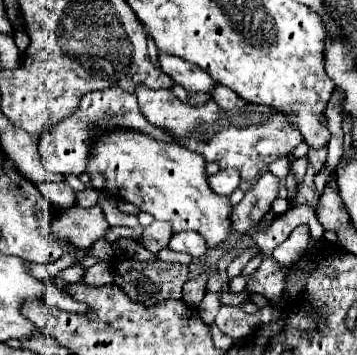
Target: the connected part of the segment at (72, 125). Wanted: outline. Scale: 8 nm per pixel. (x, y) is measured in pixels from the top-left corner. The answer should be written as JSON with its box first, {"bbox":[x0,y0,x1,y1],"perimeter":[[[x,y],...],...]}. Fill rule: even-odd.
{"bbox":[40,87,172,175],"perimeter":[[[110,87],[108,91],[90,91],[88,95],[84,95],[84,99],[80,99],[80,107],[76,107],[76,111],[60,121],[60,123],[52,123],[52,127],[48,127],[48,131],[42,135],[40,139],[40,159],[46,171],[50,173],[72,173],[72,175],[80,175],[86,171],[88,165],[88,145],[92,143],[92,137],[96,133],[94,123],[102,125],[102,127],[128,127],[128,129],[138,129],[144,131],[148,135],[152,135],[158,141],[170,143],[172,137],[168,133],[164,133],[158,127],[152,127],[144,115],[138,109],[136,103],[136,95],[128,93],[128,91],[120,91],[120,87]],[[120,107],[124,107],[124,115],[120,111]]]}

